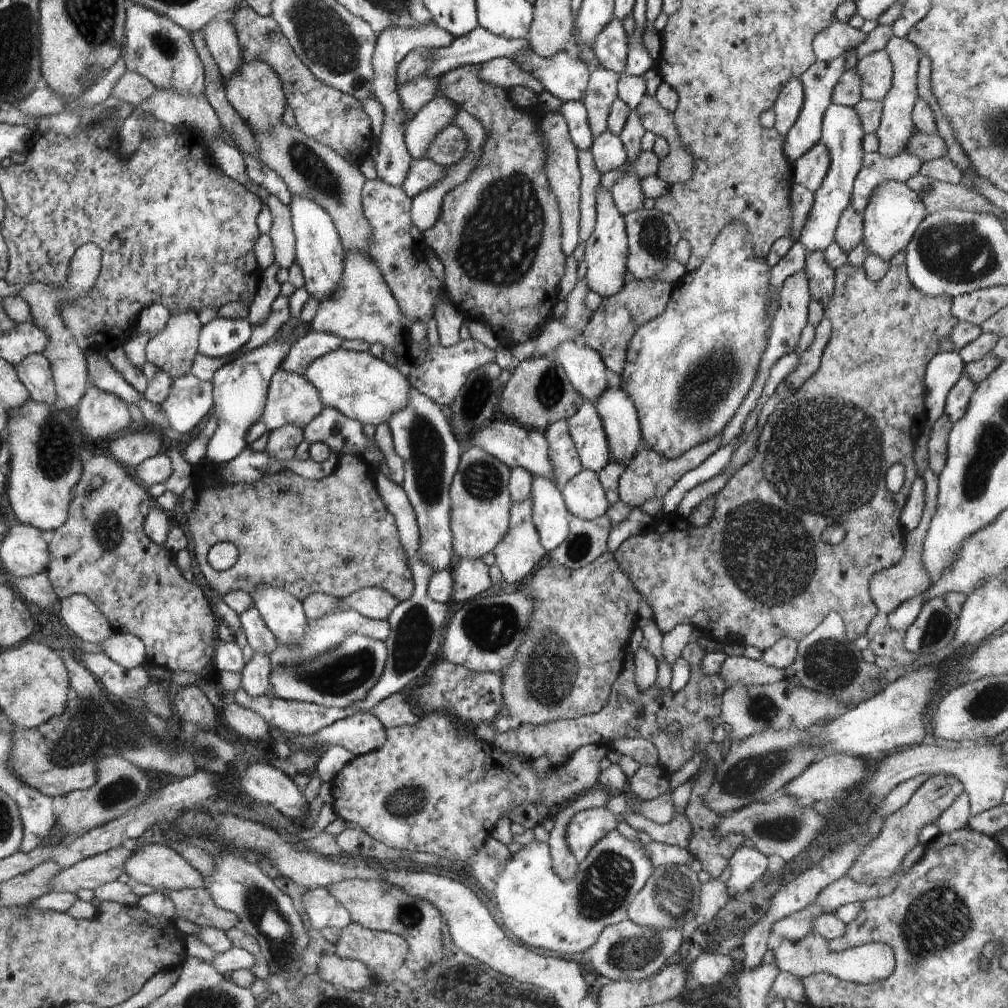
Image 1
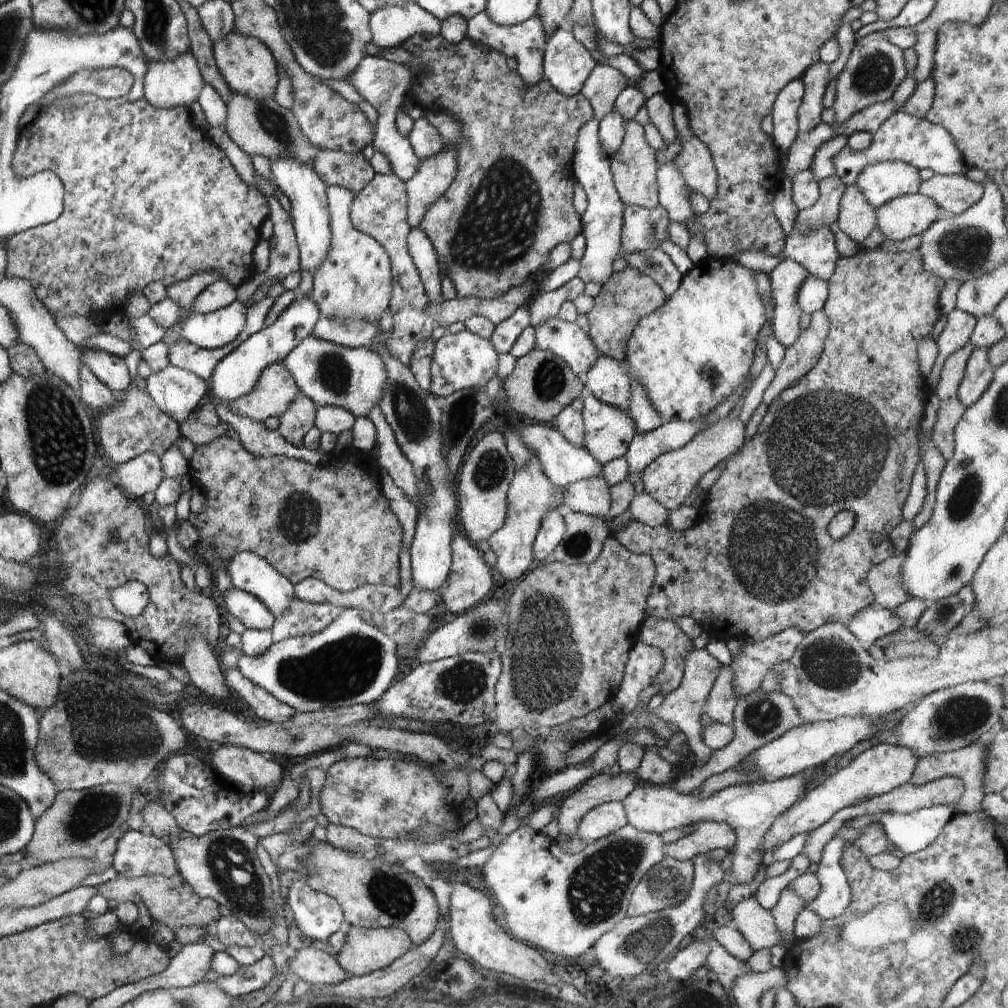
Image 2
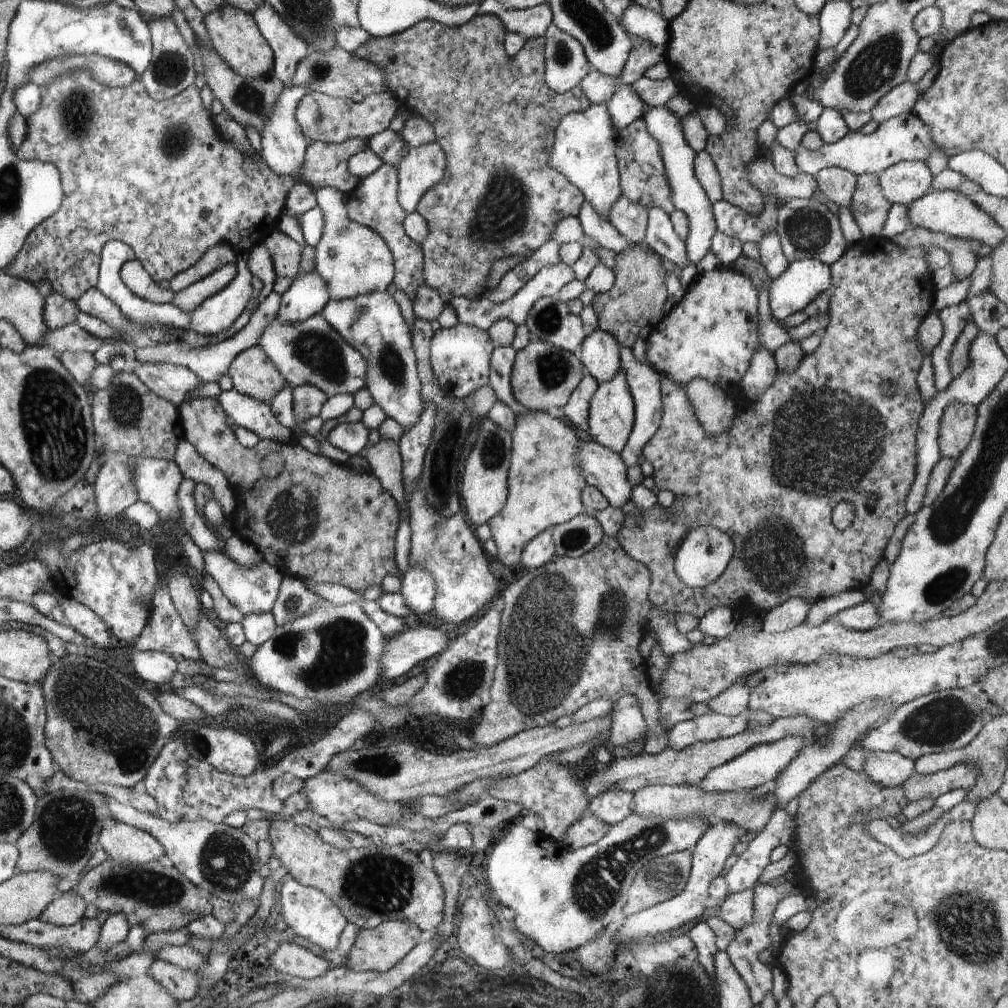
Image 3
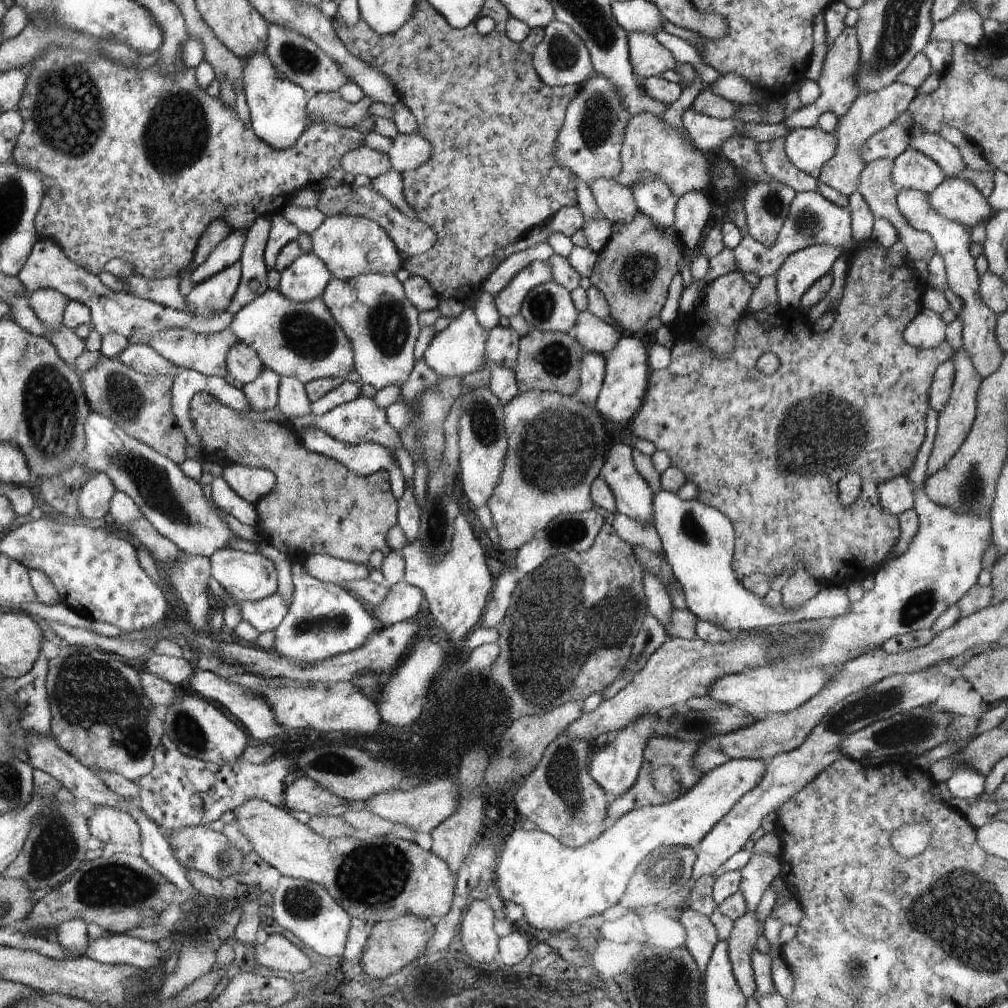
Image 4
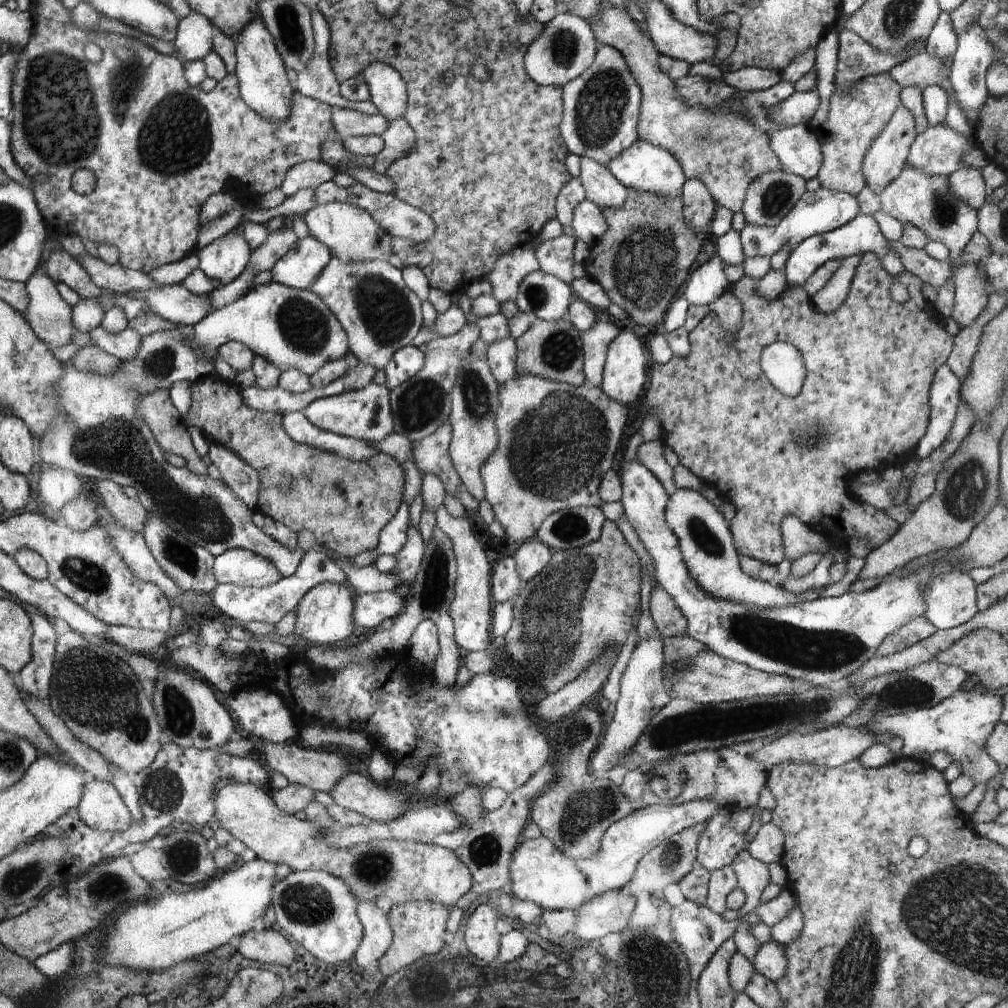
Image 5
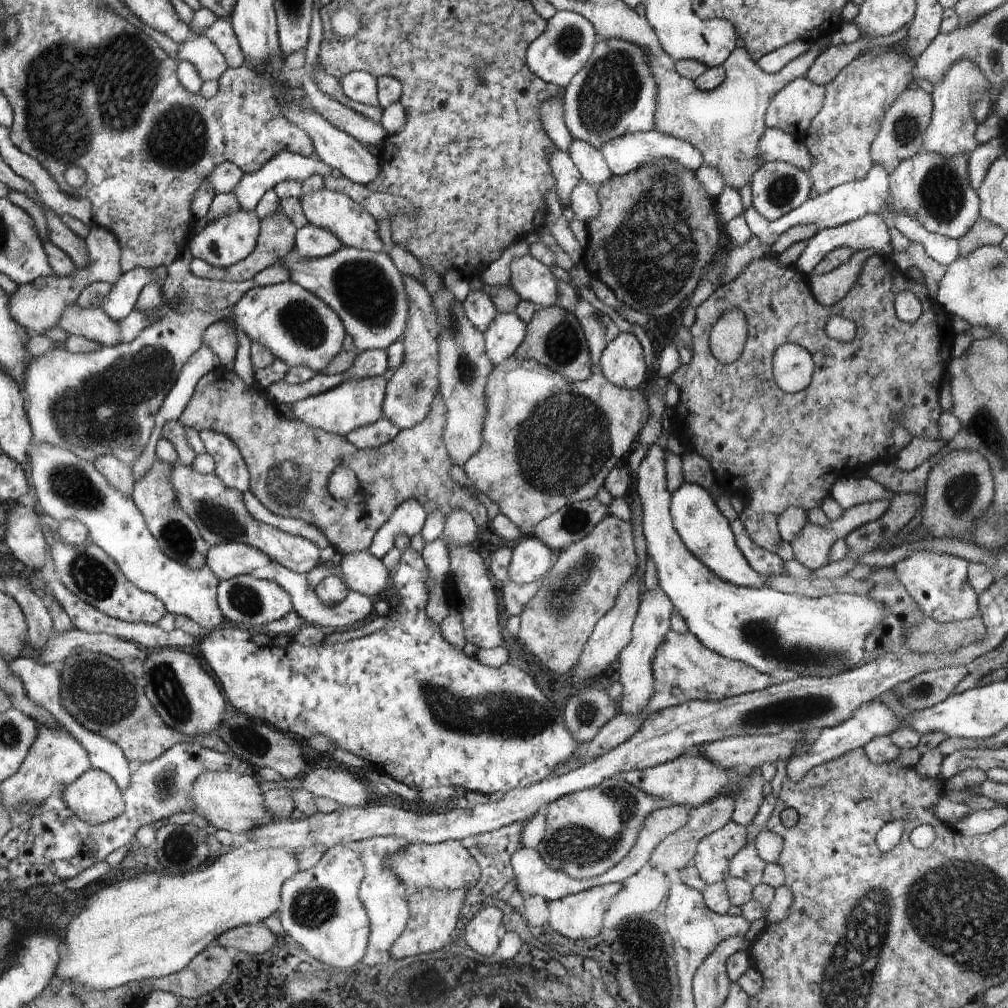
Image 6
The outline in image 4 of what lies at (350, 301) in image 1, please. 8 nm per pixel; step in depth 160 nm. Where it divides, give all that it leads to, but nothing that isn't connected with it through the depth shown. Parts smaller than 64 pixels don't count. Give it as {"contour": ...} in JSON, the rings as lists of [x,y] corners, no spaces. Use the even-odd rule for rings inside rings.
{"contour":[[[326,217],[310,236],[311,252],[326,265],[334,279],[347,281],[370,273],[394,275],[397,270],[403,268],[401,256],[392,239],[379,224],[366,217]],[[465,308],[460,316],[452,319],[450,324],[441,332],[435,334],[423,354],[425,363],[441,377],[456,377],[463,379],[472,372],[485,373],[488,364],[485,362],[485,344],[489,331],[480,326],[475,311]]]}

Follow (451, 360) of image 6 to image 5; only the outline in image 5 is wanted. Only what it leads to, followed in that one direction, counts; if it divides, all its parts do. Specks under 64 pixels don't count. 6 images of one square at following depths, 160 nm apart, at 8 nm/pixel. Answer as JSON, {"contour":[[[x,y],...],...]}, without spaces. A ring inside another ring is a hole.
{"contour":[[[470,351],[462,361],[462,368],[458,371],[454,384],[450,393],[451,413],[448,420],[452,429],[449,457],[470,496],[480,502],[486,498],[480,468],[494,454],[499,441],[495,425],[499,407],[499,384],[492,376],[486,358],[479,360]]]}

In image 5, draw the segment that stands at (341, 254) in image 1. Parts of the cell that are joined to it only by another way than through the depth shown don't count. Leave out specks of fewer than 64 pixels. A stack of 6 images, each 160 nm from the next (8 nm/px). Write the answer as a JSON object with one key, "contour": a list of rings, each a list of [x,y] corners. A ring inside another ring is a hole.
{"contour":[[[260,10],[257,16],[234,39],[237,69],[235,75],[239,80],[239,91],[243,101],[260,117],[273,123],[288,121],[293,114],[293,96],[295,90],[286,77],[286,68],[276,50],[272,35],[266,30],[261,19]]]}

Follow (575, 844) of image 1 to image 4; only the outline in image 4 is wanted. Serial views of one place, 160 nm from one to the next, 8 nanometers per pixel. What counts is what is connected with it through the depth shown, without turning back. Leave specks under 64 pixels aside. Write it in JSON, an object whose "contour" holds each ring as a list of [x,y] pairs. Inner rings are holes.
{"contour":[[[658,714],[644,715],[635,723],[613,734],[610,742],[600,747],[589,761],[589,775],[608,795],[608,798],[620,798],[634,786],[643,765],[643,748],[647,738],[656,733],[661,735],[666,730],[665,724],[658,719]]]}

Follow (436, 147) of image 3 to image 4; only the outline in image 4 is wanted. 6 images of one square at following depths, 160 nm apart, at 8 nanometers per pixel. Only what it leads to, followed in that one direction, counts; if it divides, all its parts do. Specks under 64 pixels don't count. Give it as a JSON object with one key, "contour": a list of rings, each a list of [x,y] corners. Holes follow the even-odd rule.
{"contour":[[[398,133],[387,152],[391,168],[400,174],[426,164],[432,156],[432,145],[420,134]]]}

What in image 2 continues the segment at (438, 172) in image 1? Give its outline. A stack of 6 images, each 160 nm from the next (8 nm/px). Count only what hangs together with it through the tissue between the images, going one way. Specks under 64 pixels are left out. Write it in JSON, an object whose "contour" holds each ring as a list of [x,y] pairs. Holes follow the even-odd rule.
{"contour":[[[366,55],[360,61],[355,73],[349,77],[348,84],[354,86],[365,100],[376,108],[376,112],[378,113],[372,144],[375,152],[383,152],[390,161],[393,173],[400,180],[408,182],[416,174],[421,160],[413,151],[408,138],[400,134],[396,126],[396,121],[401,102],[404,102],[410,90],[410,69],[406,65],[395,63],[382,57]]]}

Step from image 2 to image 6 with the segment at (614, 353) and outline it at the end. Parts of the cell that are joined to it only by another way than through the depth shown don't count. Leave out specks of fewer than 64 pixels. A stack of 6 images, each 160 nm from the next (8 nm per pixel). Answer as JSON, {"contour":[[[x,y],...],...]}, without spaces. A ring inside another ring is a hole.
{"contour":[[[656,159],[624,176],[612,175],[608,181],[597,189],[597,195],[601,202],[601,211],[594,220],[589,220],[586,223],[589,241],[584,250],[585,257],[581,260],[582,264],[593,277],[604,281],[624,305],[642,314],[647,314],[650,318],[666,320],[680,306],[680,302],[686,298],[689,299],[695,288],[704,281],[704,266],[712,264],[712,258],[716,254],[716,246],[720,244],[720,224],[718,224],[715,203],[706,196],[705,190],[696,178],[695,172],[691,173],[668,159]]]}

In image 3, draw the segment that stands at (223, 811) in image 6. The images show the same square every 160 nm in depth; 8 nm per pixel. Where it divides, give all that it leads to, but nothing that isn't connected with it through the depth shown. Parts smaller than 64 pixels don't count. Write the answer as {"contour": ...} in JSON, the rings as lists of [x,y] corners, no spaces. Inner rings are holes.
{"contour":[[[272,821],[269,841],[272,844],[273,856],[280,859],[282,865],[290,870],[289,877],[296,879],[307,887],[321,890],[340,909],[348,923],[361,929],[373,929],[386,921],[406,920],[416,925],[421,931],[438,928],[443,919],[445,894],[440,877],[434,870],[424,867],[418,858],[417,849],[412,845],[383,844],[381,847],[372,843],[359,849],[338,850],[325,843],[320,835],[305,825],[290,821]]]}

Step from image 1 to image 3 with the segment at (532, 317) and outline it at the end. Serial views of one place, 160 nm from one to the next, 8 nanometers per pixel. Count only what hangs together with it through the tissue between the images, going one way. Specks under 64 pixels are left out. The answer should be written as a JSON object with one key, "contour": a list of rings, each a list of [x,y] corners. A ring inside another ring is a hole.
{"contour":[[[476,15],[466,24],[452,28],[436,21],[425,20],[389,37],[378,38],[371,36],[367,45],[361,46],[354,52],[356,56],[376,63],[387,74],[387,87],[395,94],[395,98],[399,100],[401,107],[406,107],[410,112],[423,116],[432,125],[436,137],[435,142],[445,152],[447,160],[445,175],[434,189],[430,189],[422,196],[416,207],[416,211],[424,217],[429,228],[429,236],[421,244],[425,284],[437,290],[445,303],[448,302],[448,299],[451,300],[452,297],[474,299],[486,295],[493,261],[497,259],[510,259],[516,255],[529,257],[535,250],[538,250],[538,247],[542,247],[545,243],[551,241],[556,225],[563,218],[577,217],[580,205],[585,202],[580,189],[576,188],[574,183],[566,178],[566,175],[563,175],[549,165],[549,156],[553,149],[556,129],[562,118],[567,114],[586,110],[591,105],[591,102],[580,90],[580,87],[574,87],[572,90],[562,94],[553,91],[545,83],[545,36],[538,37],[535,40],[528,40],[520,49],[520,52],[514,58],[510,58],[505,54],[504,48],[506,33],[507,30],[503,28],[500,19],[494,15]]]}

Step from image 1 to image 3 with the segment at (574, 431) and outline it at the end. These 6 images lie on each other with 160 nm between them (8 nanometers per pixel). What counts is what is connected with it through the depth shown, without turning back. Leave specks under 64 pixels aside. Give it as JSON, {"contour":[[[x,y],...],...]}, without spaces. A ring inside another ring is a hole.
{"contour":[[[620,370],[610,382],[598,385],[598,390],[592,395],[589,404],[589,428],[585,436],[621,456],[633,427],[634,413],[634,403],[625,381],[625,374]]]}

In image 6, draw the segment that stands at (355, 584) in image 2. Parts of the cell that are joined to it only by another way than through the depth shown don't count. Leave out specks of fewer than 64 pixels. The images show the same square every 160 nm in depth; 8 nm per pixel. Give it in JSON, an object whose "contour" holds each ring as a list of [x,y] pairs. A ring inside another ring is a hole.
{"contour":[[[218,366],[200,378],[190,402],[180,415],[179,422],[184,427],[194,428],[199,432],[212,430],[226,434],[240,450],[240,455],[250,476],[250,492],[260,500],[260,504],[274,512],[276,516],[298,518],[317,527],[330,541],[330,545],[343,556],[347,553],[369,549],[376,532],[388,522],[394,510],[397,510],[402,502],[410,498],[414,498],[426,510],[426,514],[440,510],[444,518],[448,518],[455,510],[462,510],[470,514],[477,526],[486,524],[490,520],[486,507],[480,503],[476,495],[467,493],[463,487],[456,484],[454,480],[450,480],[448,476],[448,470],[453,462],[447,454],[442,438],[447,410],[440,394],[434,397],[428,416],[420,424],[416,424],[414,428],[402,430],[394,440],[384,446],[361,450],[354,444],[350,444],[346,436],[331,434],[320,428],[312,428],[296,418],[294,420],[284,418],[279,408],[261,395],[262,390],[258,384],[244,384],[234,370]],[[340,466],[354,472],[359,488],[352,498],[336,500],[328,492],[328,482],[330,482],[332,472]]]}

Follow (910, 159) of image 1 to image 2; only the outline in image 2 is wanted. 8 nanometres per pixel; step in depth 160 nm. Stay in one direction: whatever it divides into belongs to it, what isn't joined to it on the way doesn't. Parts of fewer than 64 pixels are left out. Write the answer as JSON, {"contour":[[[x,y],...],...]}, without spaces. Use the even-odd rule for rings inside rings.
{"contour":[[[902,161],[870,163],[858,174],[855,185],[875,209],[903,194],[918,193],[920,171]]]}

